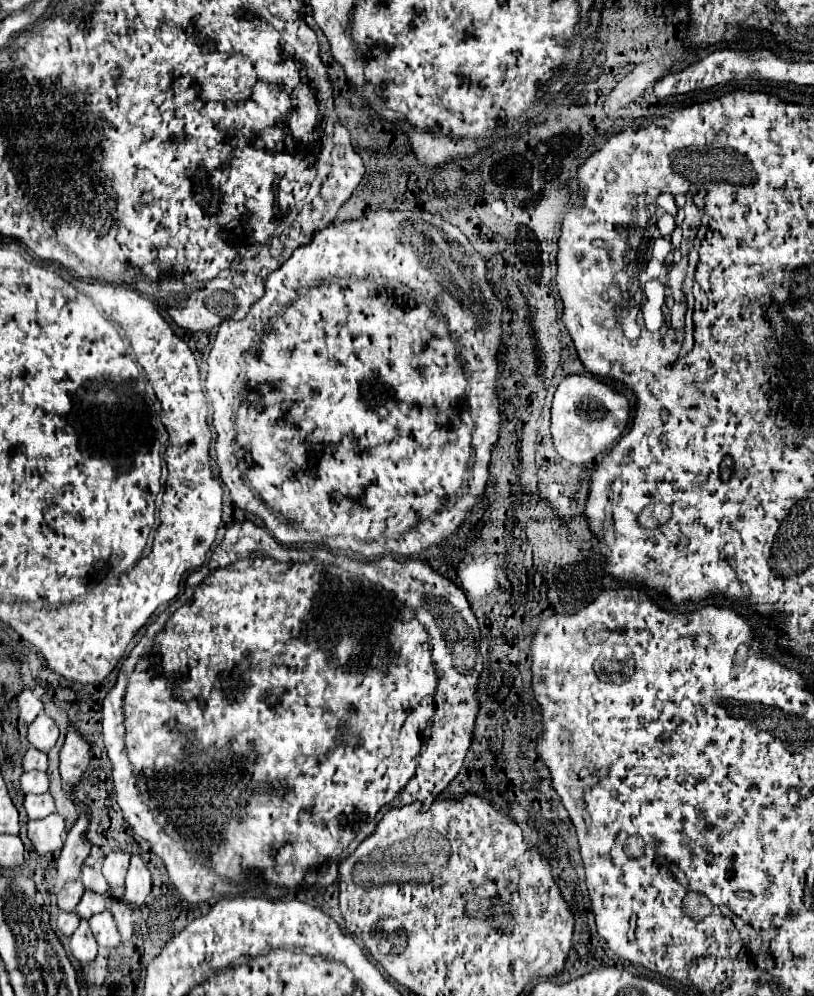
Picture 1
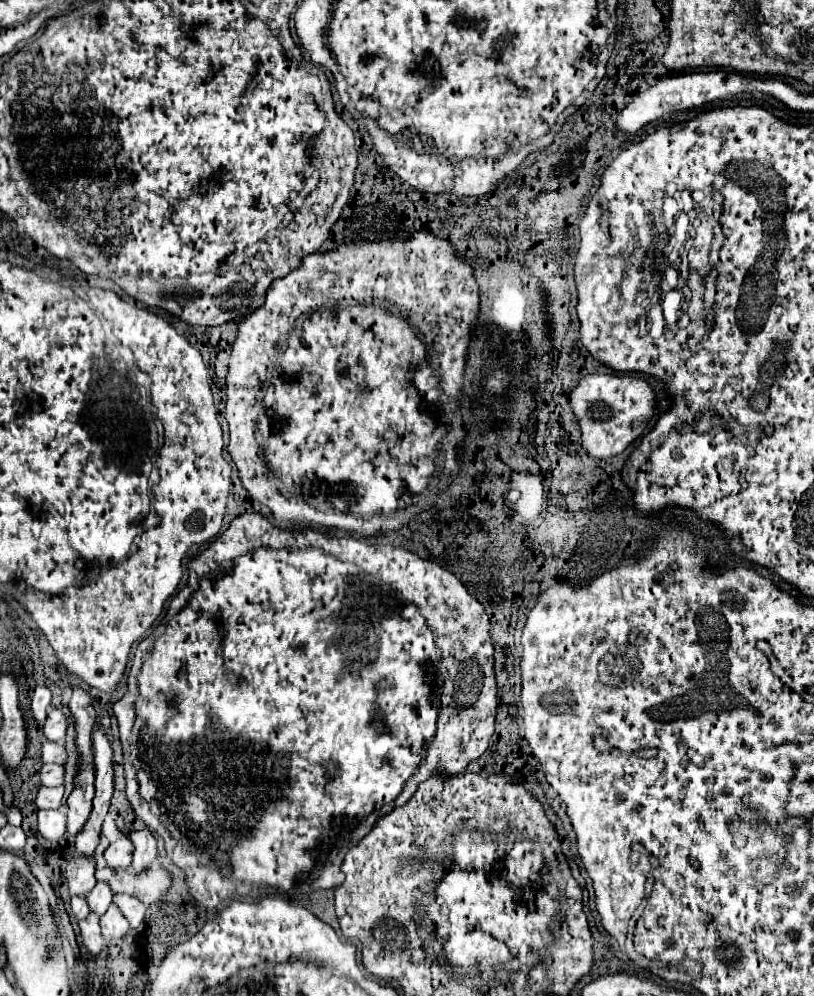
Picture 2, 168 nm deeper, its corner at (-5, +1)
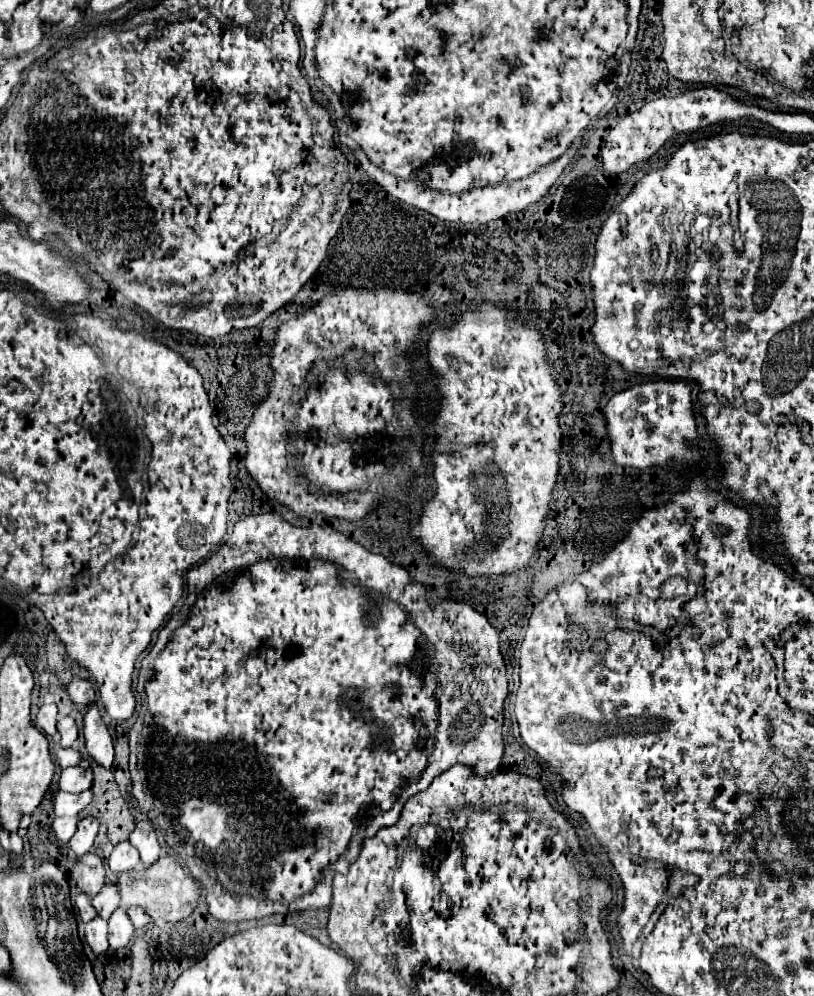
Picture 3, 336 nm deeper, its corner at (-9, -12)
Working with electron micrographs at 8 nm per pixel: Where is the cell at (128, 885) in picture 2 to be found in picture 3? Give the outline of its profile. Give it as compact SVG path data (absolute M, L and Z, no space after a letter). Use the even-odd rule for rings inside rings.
M162 855L150 869L140 869L140 871L134 869L122 873L116 881L116 887L122 895L122 905L142 907L152 919L164 919L164 921L180 921L188 917L196 909L200 895L196 879L188 875L174 857L168 855Z

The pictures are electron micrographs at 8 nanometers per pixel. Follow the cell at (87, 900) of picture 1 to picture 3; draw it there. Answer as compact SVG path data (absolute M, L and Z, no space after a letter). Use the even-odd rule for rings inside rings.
M108 883L94 899L92 899L94 909L102 919L110 919L110 915L120 907L120 893L112 883Z

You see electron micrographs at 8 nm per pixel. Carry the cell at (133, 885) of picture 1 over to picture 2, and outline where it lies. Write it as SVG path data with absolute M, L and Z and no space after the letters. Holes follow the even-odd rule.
M148 828L142 830L132 830L130 840L134 844L134 860L132 860L132 870L146 870L156 862L156 838Z

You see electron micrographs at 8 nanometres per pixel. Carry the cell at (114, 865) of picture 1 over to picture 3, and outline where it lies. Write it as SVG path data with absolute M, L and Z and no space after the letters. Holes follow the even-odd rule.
M128 841L118 843L112 851L112 855L108 857L108 865L112 873L124 873L124 871L132 871L136 869L140 863L138 859L138 851L136 847L132 847Z

